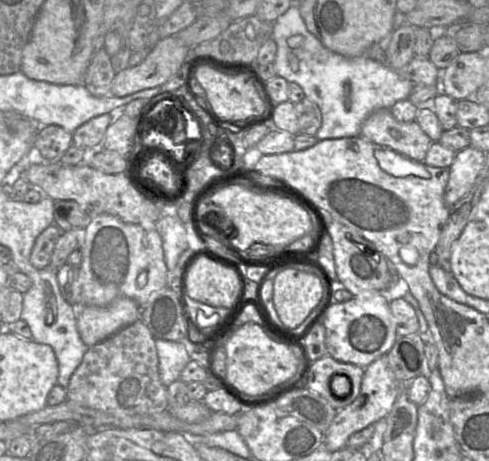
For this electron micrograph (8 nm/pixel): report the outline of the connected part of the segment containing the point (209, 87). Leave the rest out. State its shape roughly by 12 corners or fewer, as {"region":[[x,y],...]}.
{"region":[[201,66],[214,112],[241,121],[265,112],[251,79]]}

